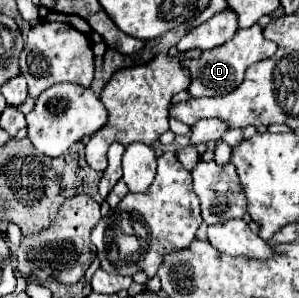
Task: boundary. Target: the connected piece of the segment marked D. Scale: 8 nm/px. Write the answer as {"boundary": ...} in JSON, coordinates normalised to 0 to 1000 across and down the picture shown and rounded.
{"boundary":[[[863,81],[836,87],[836,94],[809,94],[789,107],[789,121],[709,168],[676,174],[669,195],[656,201],[622,201],[629,235],[642,248],[642,275],[629,295],[629,315],[649,329],[676,329],[676,322],[749,322],[763,309],[776,309],[783,295],[796,295],[816,268],[816,242],[863,201],[903,195],[923,174],[923,148],[890,134],[876,121],[876,94]]]}

